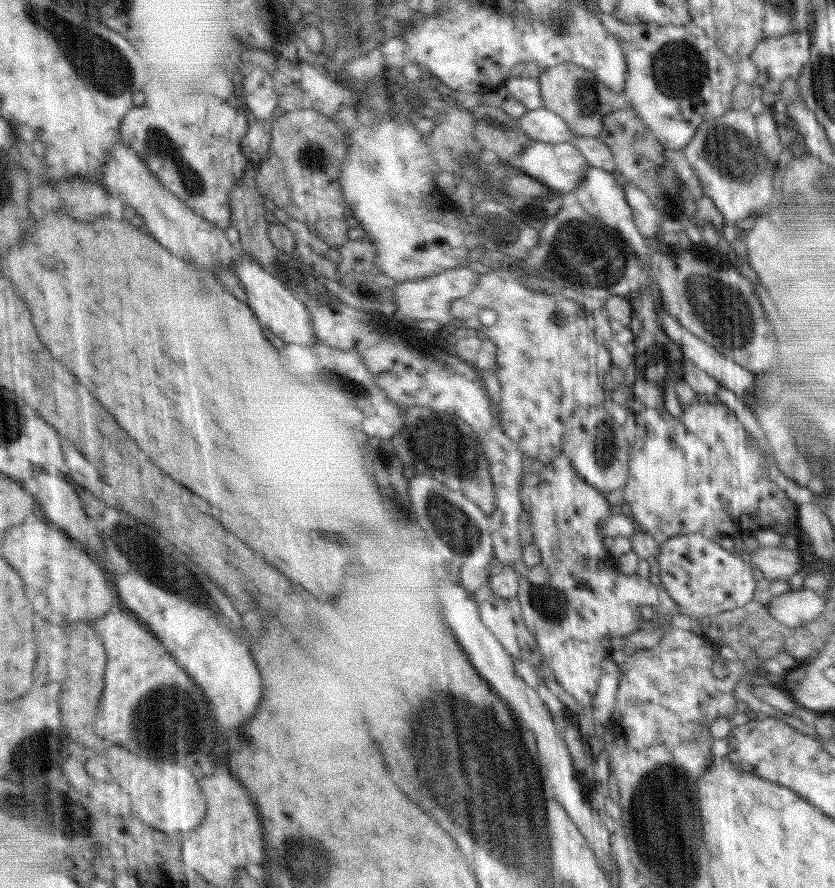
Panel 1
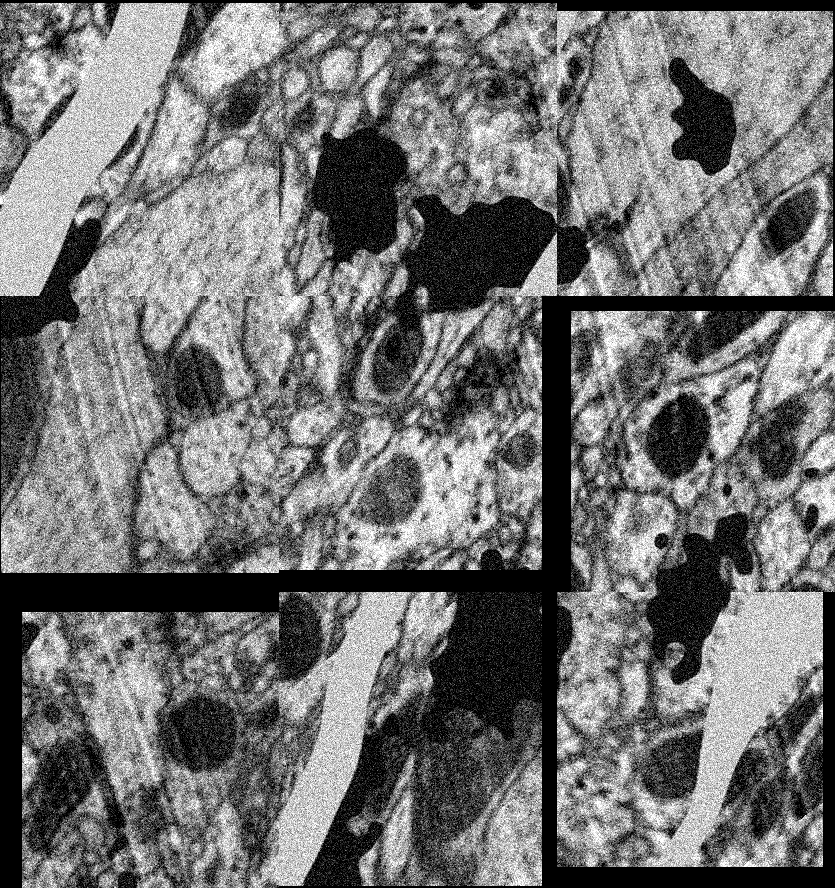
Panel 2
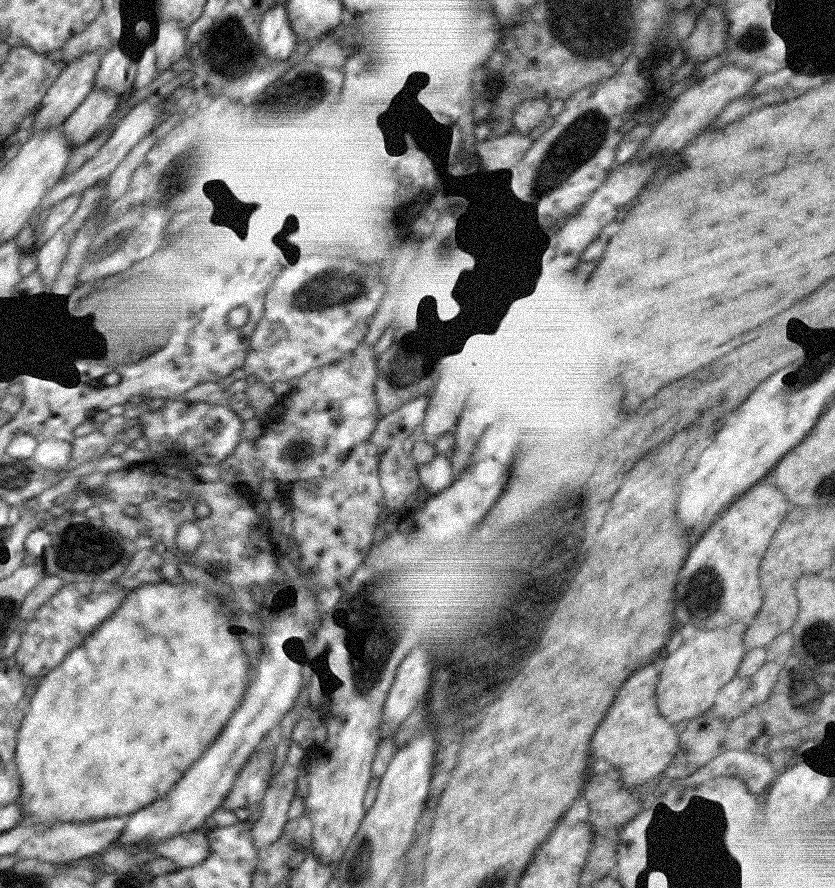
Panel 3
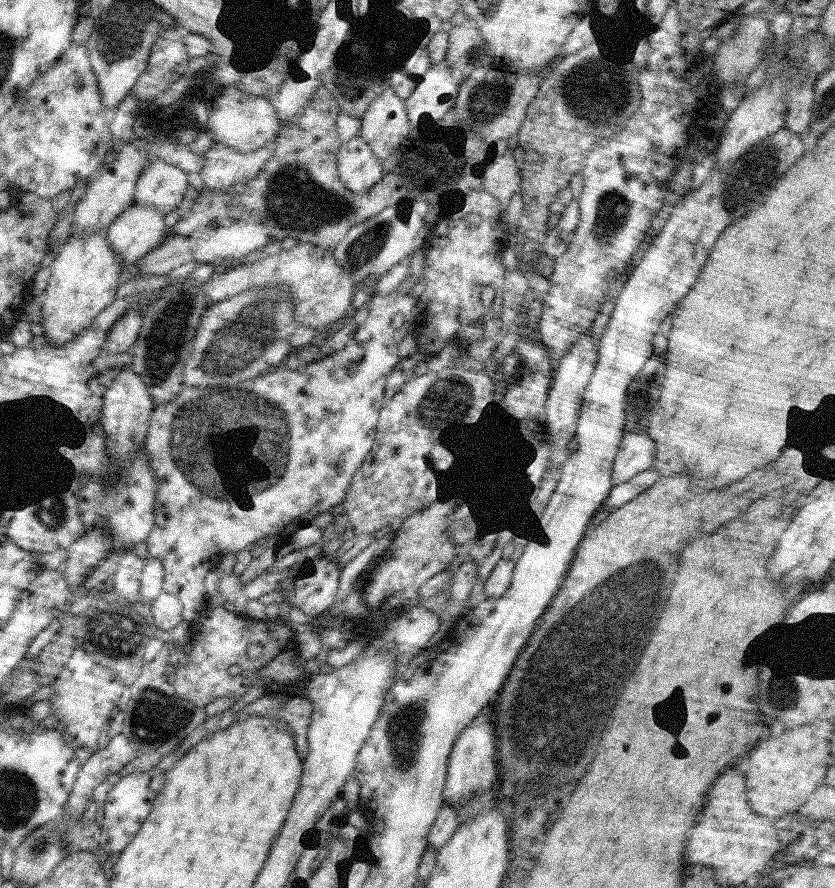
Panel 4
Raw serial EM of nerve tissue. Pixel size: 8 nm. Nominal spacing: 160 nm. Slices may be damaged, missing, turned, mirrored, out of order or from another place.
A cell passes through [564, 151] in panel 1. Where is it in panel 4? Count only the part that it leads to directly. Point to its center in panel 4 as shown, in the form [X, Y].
[427, 106]

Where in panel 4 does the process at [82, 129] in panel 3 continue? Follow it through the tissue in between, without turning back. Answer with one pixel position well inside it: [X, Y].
[141, 229]

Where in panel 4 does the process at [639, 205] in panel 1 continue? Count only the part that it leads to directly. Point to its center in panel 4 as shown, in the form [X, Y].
[359, 168]

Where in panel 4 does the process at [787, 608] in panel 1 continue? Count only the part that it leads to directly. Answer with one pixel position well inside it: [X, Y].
[168, 612]

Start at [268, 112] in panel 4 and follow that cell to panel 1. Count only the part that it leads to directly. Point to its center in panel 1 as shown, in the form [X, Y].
[723, 153]

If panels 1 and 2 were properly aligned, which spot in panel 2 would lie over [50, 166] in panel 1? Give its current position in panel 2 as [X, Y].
[245, 136]

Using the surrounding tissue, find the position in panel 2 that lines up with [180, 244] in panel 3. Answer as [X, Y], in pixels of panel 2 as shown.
[417, 409]

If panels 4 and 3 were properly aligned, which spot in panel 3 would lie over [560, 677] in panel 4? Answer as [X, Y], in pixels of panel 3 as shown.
[508, 572]

